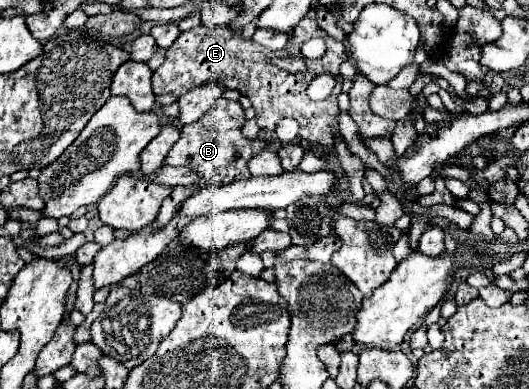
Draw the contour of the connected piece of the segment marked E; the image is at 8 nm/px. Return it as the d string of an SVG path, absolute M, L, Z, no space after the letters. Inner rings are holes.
M305 16L297 28L293 28L293 42L289 42L283 50L269 52L269 49L255 43L244 40L240 34L236 34L229 26L209 28L203 22L195 26L189 32L181 32L175 44L167 50L165 62L153 72L153 92L155 96L171 94L175 98L189 92L189 88L195 88L197 84L225 84L227 90L237 90L243 96L247 96L257 110L257 124L265 132L273 132L279 120L283 118L295 118L299 122L299 136L311 144L321 146L333 146L339 138L339 106L337 96L341 94L341 74L339 64L347 60L347 48L343 42L333 40L327 32L323 32L315 18ZM311 38L323 38L327 44L327 52L319 60L309 60L307 70L303 74L289 74L285 70L279 70L277 66L269 64L267 60L271 56L301 56L301 46ZM331 72L337 80L335 90L329 98L323 102L313 102L305 94L309 82L313 80L313 74Z

